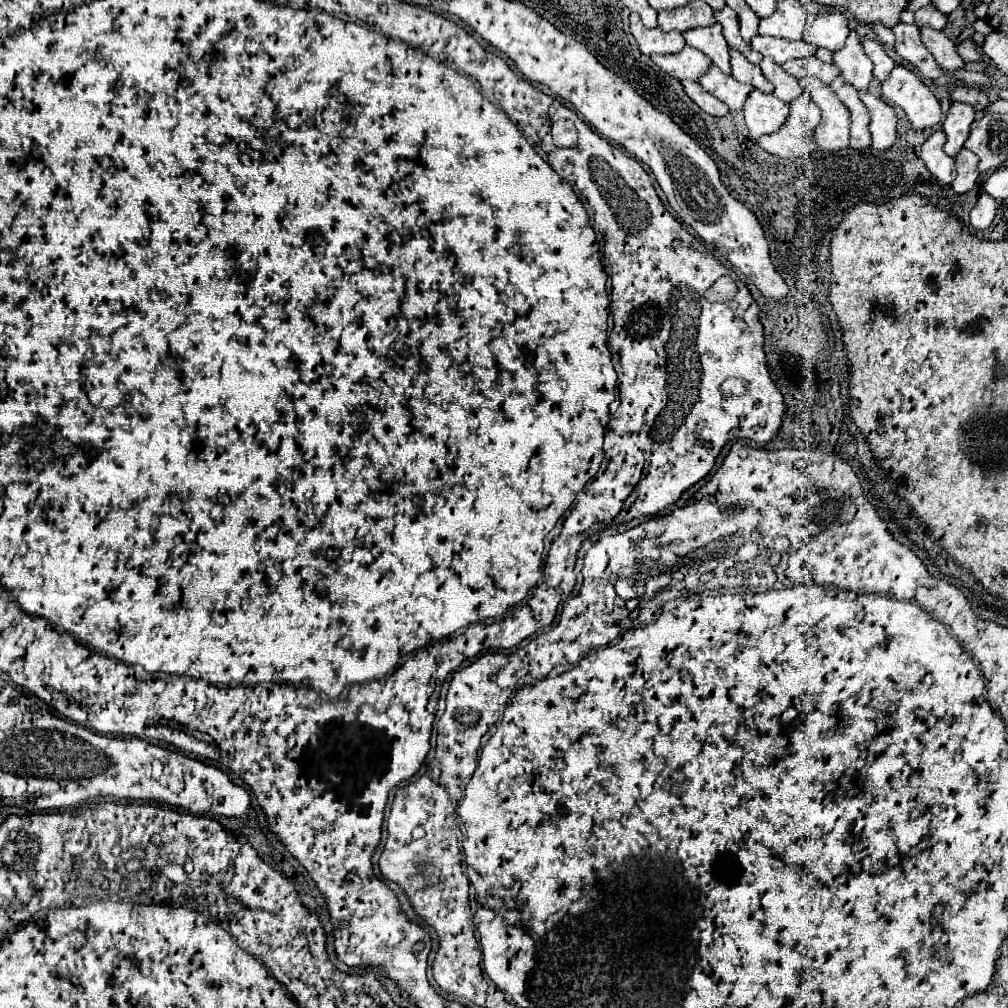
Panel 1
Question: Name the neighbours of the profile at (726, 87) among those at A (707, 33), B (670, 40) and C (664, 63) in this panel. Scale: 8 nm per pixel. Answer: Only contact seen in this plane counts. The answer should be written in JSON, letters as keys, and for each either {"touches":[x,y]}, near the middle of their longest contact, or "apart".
{"A":{"touches":[719,69]},"B":"apart","C":{"touches":[703,71]}}

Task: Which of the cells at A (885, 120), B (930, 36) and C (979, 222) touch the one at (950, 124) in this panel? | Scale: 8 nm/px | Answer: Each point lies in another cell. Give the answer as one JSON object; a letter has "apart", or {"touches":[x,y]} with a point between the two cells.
{"A":"apart","B":"apart","C":"apart"}

